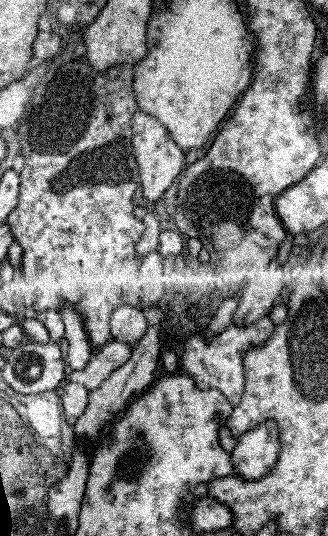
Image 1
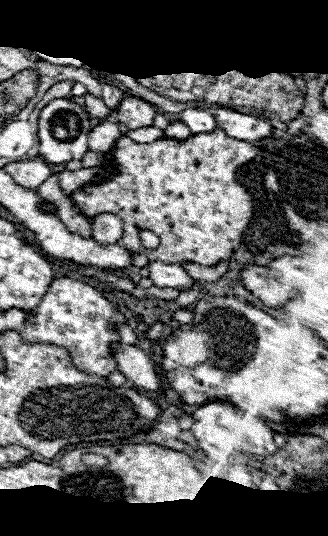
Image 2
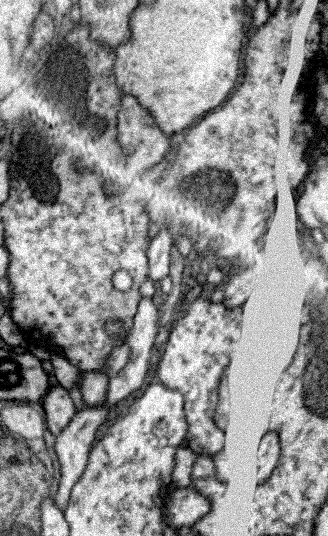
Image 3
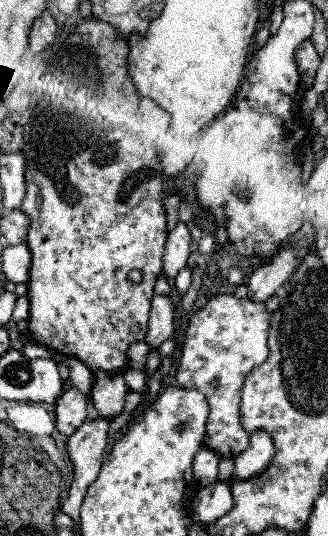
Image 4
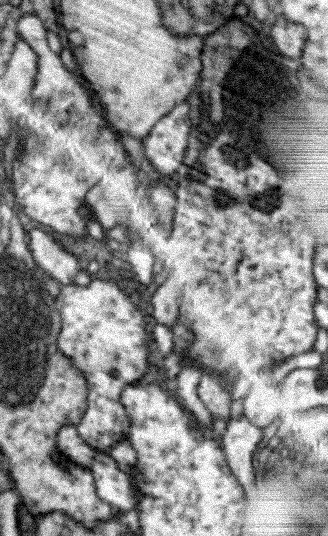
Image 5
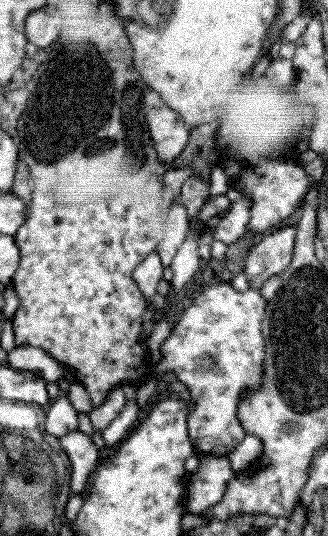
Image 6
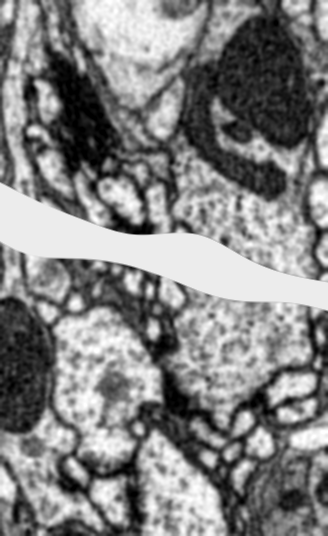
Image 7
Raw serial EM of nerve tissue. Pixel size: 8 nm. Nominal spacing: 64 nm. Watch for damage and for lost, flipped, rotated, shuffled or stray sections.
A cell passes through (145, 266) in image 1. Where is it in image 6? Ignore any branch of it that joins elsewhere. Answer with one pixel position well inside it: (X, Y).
(177, 225)

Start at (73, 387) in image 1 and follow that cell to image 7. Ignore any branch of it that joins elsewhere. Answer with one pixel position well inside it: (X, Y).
(259, 444)

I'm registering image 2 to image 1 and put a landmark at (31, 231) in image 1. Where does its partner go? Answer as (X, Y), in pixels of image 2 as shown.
(202, 151)

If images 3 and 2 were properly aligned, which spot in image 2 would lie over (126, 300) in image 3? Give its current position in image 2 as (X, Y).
(134, 241)

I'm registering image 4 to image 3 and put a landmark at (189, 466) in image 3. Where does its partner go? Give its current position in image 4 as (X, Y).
(214, 467)

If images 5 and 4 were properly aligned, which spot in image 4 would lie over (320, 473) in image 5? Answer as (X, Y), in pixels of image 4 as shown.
(9, 485)

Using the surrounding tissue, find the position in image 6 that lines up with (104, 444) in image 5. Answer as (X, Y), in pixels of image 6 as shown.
(216, 451)

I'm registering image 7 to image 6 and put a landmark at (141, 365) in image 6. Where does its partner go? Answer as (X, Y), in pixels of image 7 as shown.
(178, 388)

